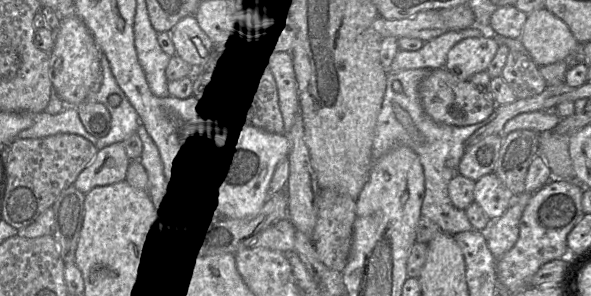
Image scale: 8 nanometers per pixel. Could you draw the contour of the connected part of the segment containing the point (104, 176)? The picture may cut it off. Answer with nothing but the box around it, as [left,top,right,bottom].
[76,143,130,194]

